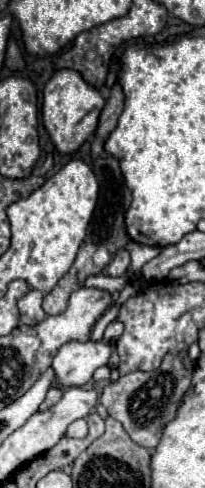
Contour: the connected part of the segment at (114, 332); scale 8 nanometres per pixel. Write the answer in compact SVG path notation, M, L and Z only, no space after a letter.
M113 321L113 323L111 323L107 329L105 329L105 335L103 335L103 339L105 339L105 343L109 343L109 345L115 345L115 343L119 341L121 333L123 333L123 325L121 325L119 321Z

